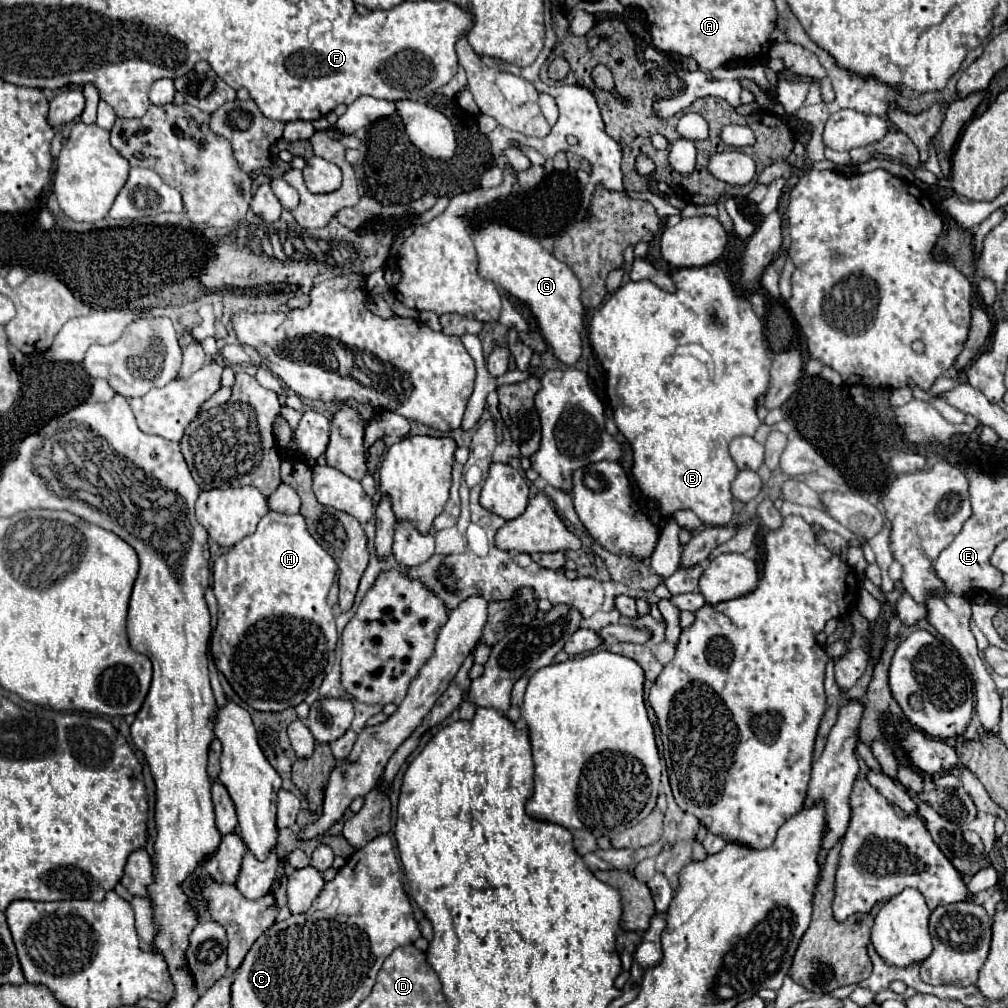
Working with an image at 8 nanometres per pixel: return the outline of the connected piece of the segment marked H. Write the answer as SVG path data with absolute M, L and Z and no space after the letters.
M265 514L257 530L221 554L213 564L213 592L219 602L219 624L211 652L219 672L243 702L261 712L281 712L305 700L319 674L325 674L329 654L337 644L337 630L327 594L337 576L337 562L307 532L301 514Z

